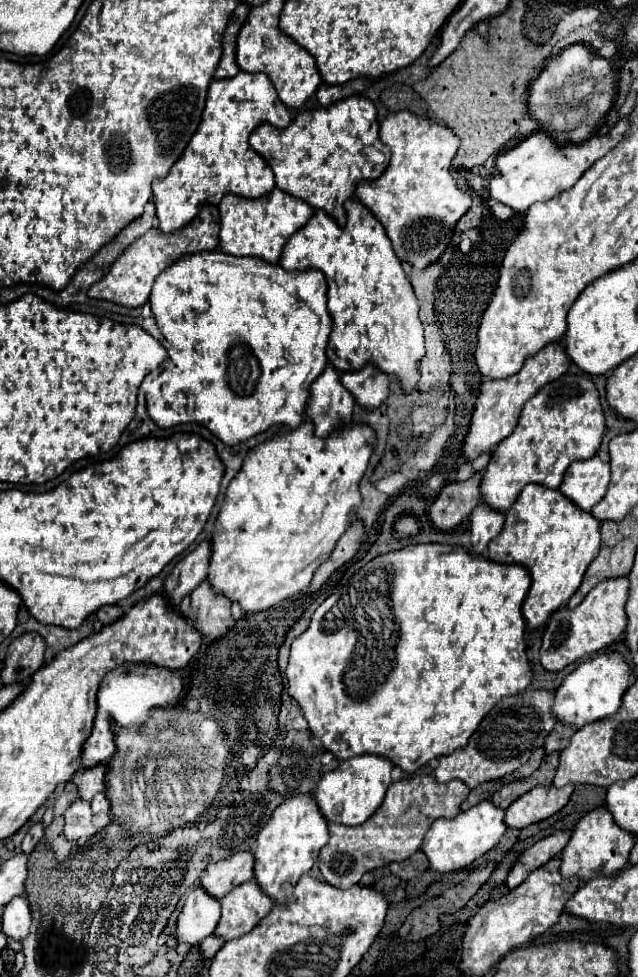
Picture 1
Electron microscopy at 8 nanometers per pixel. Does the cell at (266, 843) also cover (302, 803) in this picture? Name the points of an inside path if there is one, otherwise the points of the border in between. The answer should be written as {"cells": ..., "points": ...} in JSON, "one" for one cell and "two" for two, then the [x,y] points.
{"cells":"one","points":[[280,843],[294,818]]}

